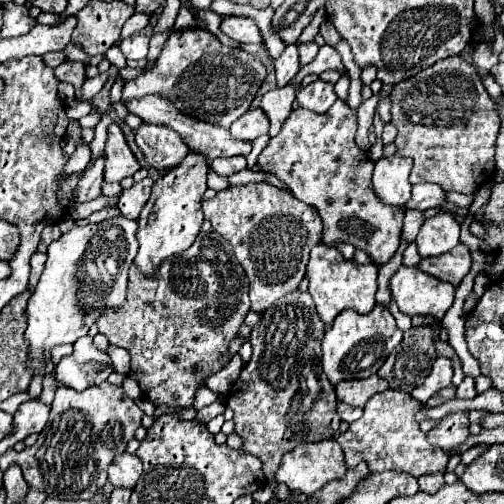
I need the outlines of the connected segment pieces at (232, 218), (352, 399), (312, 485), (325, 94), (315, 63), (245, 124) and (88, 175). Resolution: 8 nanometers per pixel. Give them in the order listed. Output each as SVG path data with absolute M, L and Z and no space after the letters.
M256 182L216 192L214 198L202 200L202 210L212 222L212 228L232 244L250 280L250 302L254 312L266 312L278 298L300 286L308 254L312 246L320 244L322 234L322 218L314 206L300 202L290 190L276 188L268 182Z
M370 376L366 380L344 380L336 384L336 394L338 400L350 406L364 406L374 394L382 392L388 388L388 380L380 376Z
M330 438L330 440L322 440L318 444L298 446L292 452L288 452L282 458L282 464L280 464L280 470L276 474L276 480L280 484L286 484L288 490L300 490L302 494L310 496L310 494L318 492L330 480L342 480L346 476L346 472L348 472L348 466L346 466L342 448L334 438Z
M316 80L308 86L304 86L302 90L298 90L296 94L296 102L302 106L302 108L308 108L312 112L326 112L336 100L336 92L334 92L334 84L330 82L324 82L324 80Z
M324 44L324 46L320 48L318 56L316 56L310 64L300 68L300 71L289 84L297 89L301 89L302 79L305 76L310 74L322 74L324 70L338 70L338 72L344 70L344 64L342 64L342 60L340 60L340 54L338 54L332 46L328 46L328 44Z
M260 108L248 110L244 116L240 116L232 126L230 126L232 138L252 142L262 134L268 134L268 118Z
M98 156L94 158L86 170L82 172L82 178L76 186L76 200L78 202L88 202L88 200L94 200L98 196L102 196L102 182L104 182L104 164L106 164L106 156Z

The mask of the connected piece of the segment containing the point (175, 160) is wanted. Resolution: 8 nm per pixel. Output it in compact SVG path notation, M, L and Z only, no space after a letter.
M142 124L134 130L134 136L148 166L156 170L170 170L172 166L178 166L190 152L182 138L174 130L166 130L166 126Z

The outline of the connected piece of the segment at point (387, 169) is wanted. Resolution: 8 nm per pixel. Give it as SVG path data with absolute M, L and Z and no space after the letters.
M390 156L380 158L374 168L374 190L376 196L384 204L398 204L406 206L406 202L412 198L412 184L410 184L410 170L412 162L410 158L402 156Z

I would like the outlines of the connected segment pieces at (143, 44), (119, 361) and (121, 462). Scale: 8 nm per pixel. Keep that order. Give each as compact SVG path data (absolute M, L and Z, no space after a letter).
M134 34L120 42L120 50L128 60L144 60L148 54L148 40L146 34Z
M110 346L108 354L112 358L112 364L114 364L116 372L128 374L128 370L130 370L130 354L124 348L118 348L118 346Z
M128 452L114 458L114 462L108 466L108 482L114 488L134 488L140 474L142 474L140 458Z

